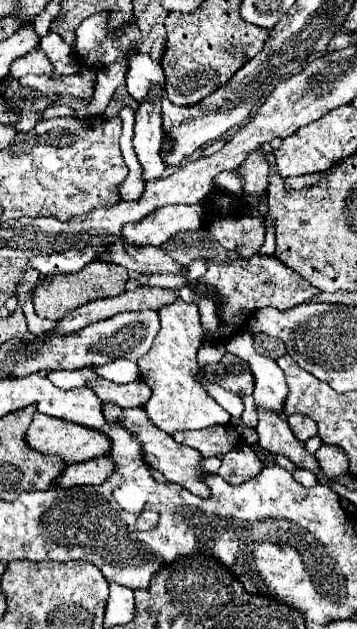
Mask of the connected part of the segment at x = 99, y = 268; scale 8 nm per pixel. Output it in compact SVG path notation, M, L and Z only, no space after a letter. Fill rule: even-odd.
M97 260L97 264L87 264L87 268L71 274L71 276L47 276L43 282L37 284L35 292L33 292L33 304L35 304L35 312L41 318L47 320L61 320L65 314L73 312L75 308L99 300L99 298L107 298L107 296L117 296L125 290L129 276L127 270L119 264L111 264L111 262L103 262Z

